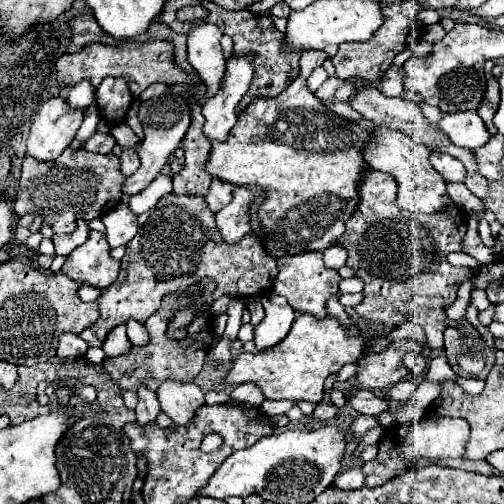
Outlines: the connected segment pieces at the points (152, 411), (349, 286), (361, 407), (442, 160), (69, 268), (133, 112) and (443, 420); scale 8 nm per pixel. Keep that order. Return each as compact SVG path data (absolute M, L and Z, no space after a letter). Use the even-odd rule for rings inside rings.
M146 384L138 386L138 406L136 406L136 414L138 414L138 424L152 424L156 422L156 416L160 412L160 404L156 398L156 392L150 390Z
M358 278L340 280L340 294L354 294L354 292L362 292L362 282Z
M358 390L356 394L348 396L348 404L360 412L360 414L370 414L370 416L378 416L382 412L388 410L388 404L384 402L384 398L376 396L370 390Z
M432 152L430 164L444 178L444 182L464 182L466 180L466 168L454 156L448 156L442 152Z
M92 232L90 238L66 258L62 272L72 280L80 280L96 288L108 288L118 278L120 262L110 256L106 234Z
M134 98L132 106L128 108L128 114L126 114L126 124L134 128L134 132L136 132L136 136L138 136L140 140L144 140L144 132L142 132L142 128L140 128L140 120L138 120L138 106L140 106L140 100Z
M424 416L418 422L400 424L394 426L384 434L384 438L378 442L378 458L372 462L366 462L362 466L362 472L366 476L364 486L376 488L382 486L384 482L392 480L398 476L410 462L412 458L462 458L464 456L464 446L468 442L470 426L462 418L450 418L450 416ZM410 430L410 432L408 432Z

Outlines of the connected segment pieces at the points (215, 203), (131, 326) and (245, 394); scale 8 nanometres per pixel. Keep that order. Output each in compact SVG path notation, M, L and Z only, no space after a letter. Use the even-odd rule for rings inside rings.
M218 178L212 180L212 186L206 194L206 202L212 212L218 212L232 200L232 188L234 188L234 184L230 184L230 182L222 182Z
M128 320L126 328L128 328L128 338L130 338L130 342L134 346L146 346L148 344L148 332L146 332L146 328L140 322Z
M244 382L244 384L240 384L240 386L234 386L232 392L230 392L230 398L232 398L234 402L246 400L248 404L254 404L254 406L260 406L260 404L264 402L262 390L260 390L256 384L252 384L252 382ZM234 392L236 392L236 396L232 396Z

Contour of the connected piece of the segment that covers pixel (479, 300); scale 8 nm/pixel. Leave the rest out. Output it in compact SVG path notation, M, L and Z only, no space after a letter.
M475 289L471 292L470 302L479 312L486 310L490 305L490 301L485 290L481 289Z

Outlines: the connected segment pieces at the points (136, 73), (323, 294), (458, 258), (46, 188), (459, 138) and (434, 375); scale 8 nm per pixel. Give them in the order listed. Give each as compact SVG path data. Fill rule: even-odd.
M148 40L148 42L132 42L124 46L104 46L104 44L88 44L80 54L68 54L58 60L58 76L66 86L74 86L80 80L88 78L94 86L98 86L106 76L124 76L132 96L142 94L150 84L204 84L198 76L190 76L174 62L174 46L166 40Z
M302 252L292 256L282 256L278 260L278 278L274 282L274 292L284 296L288 304L298 312L314 314L316 318L326 316L326 300L338 292L340 274L336 270L328 270L322 262L322 252Z
M454 252L454 254L448 254L447 256L448 262L452 264L452 266L468 266L468 268L480 268L480 264L472 258L472 256L468 256L468 254L464 254L464 252Z
M64 150L56 160L50 162L40 162L32 156L26 156L22 164L22 174L20 174L20 188L16 194L14 202L14 212L16 214L28 214L28 212L40 212L44 216L44 222L52 226L56 234L70 234L76 230L76 214L80 210L86 212L86 220L94 220L104 216L108 208L114 208L120 198L120 186L124 184L126 176L120 172L120 158L114 154L96 154L96 152L86 152L86 150Z
M474 110L446 114L438 126L448 134L448 138L452 138L456 146L474 150L488 144L490 140L490 132L486 132L482 118Z
M438 354L436 358L430 360L430 368L428 368L424 380L446 380L448 374L454 374L454 370L446 362L446 358L442 354Z

